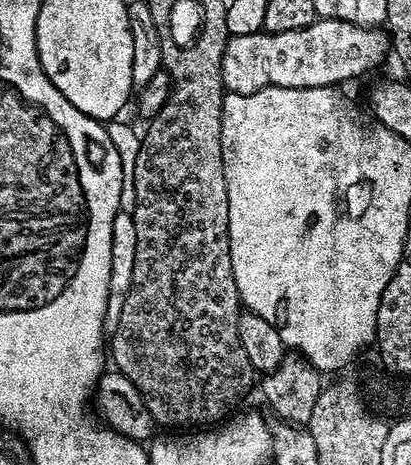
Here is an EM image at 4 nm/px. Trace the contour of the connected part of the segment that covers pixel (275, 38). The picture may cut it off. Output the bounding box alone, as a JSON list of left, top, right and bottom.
[222,17,391,93]

